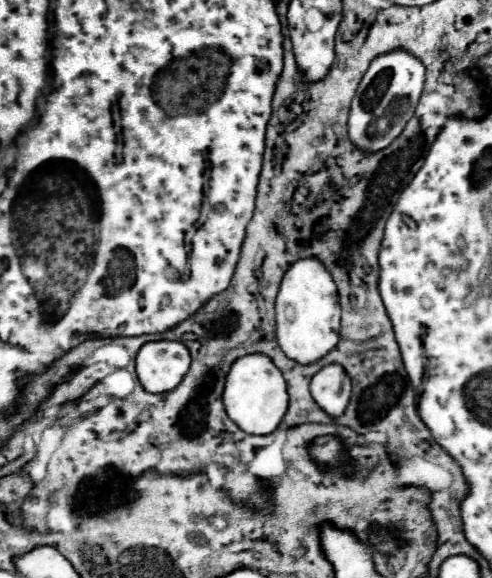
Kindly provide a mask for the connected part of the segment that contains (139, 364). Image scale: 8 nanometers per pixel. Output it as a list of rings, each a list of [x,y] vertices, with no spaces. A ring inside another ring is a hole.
[[[148,341],[136,355],[136,373],[148,393],[166,393],[182,381],[190,361],[190,353],[180,341]]]

